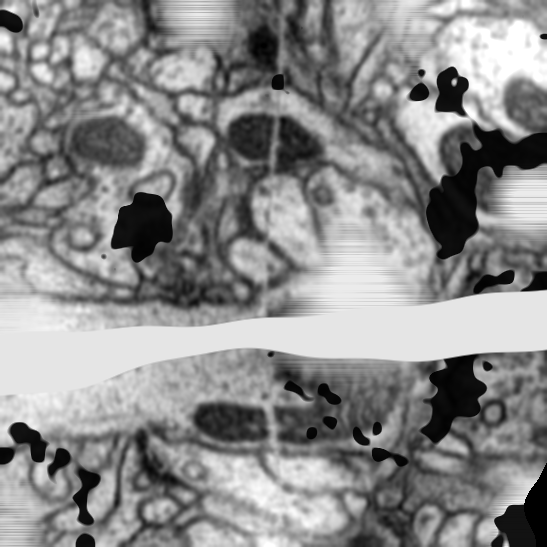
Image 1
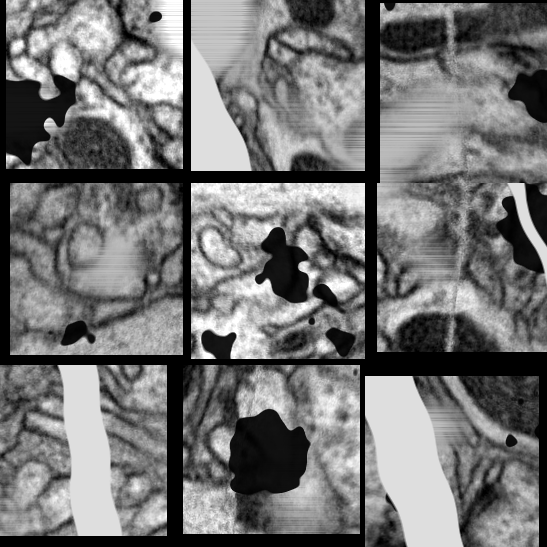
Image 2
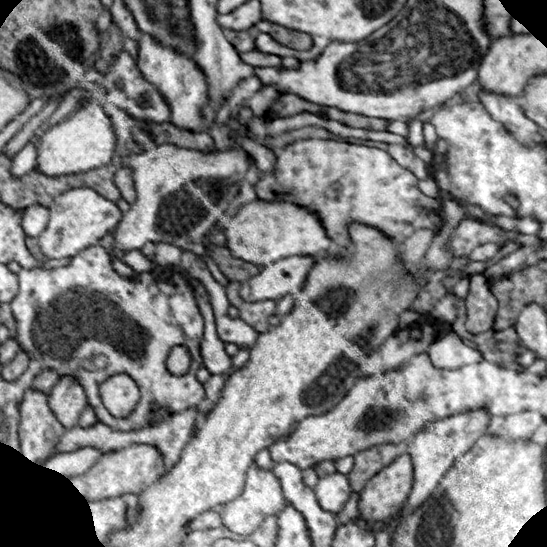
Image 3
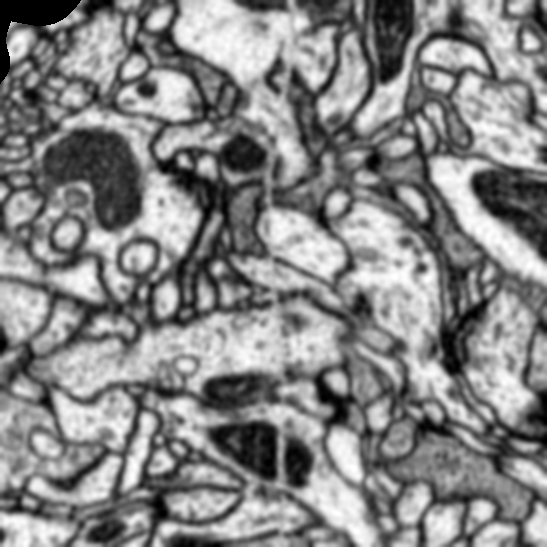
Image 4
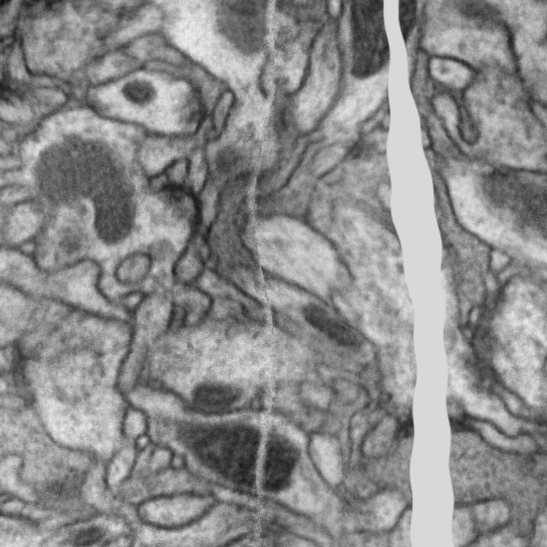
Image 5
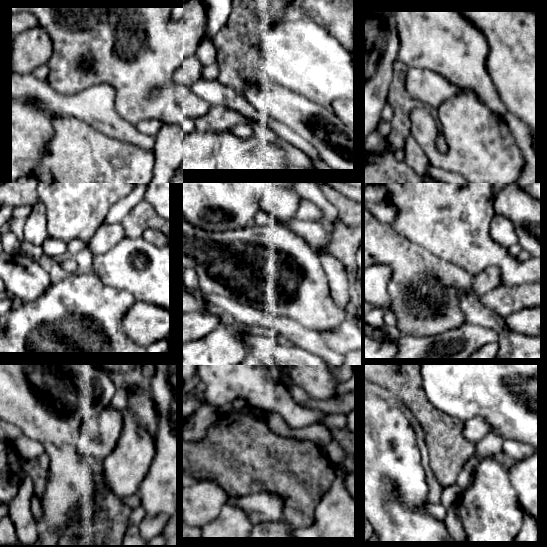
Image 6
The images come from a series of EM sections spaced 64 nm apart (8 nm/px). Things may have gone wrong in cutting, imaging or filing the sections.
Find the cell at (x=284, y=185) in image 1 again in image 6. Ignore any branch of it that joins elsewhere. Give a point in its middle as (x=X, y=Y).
(x=302, y=55)

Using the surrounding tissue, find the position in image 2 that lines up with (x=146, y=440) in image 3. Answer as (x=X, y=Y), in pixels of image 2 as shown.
(x=69, y=299)

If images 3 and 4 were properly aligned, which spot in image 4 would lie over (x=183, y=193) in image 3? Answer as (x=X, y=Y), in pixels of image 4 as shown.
(x=263, y=149)

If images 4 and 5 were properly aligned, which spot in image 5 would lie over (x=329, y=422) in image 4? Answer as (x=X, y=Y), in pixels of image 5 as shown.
(x=312, y=432)

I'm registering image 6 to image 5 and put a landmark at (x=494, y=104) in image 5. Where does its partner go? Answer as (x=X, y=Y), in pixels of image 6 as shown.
(x=470, y=117)

